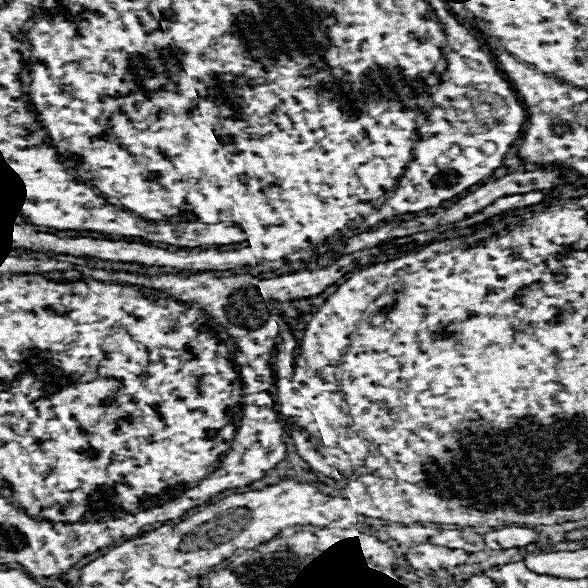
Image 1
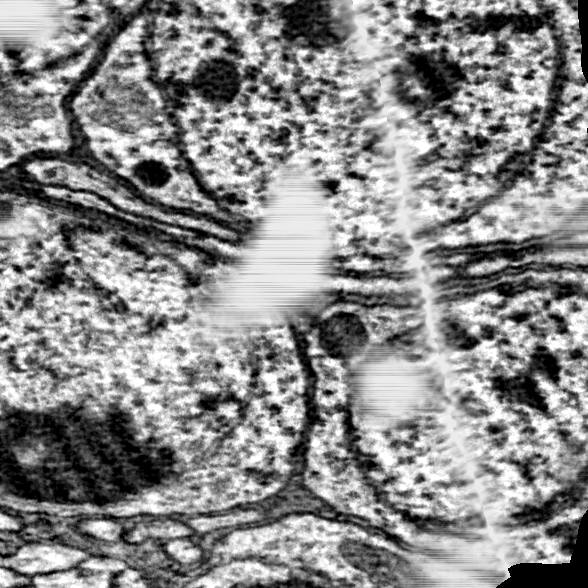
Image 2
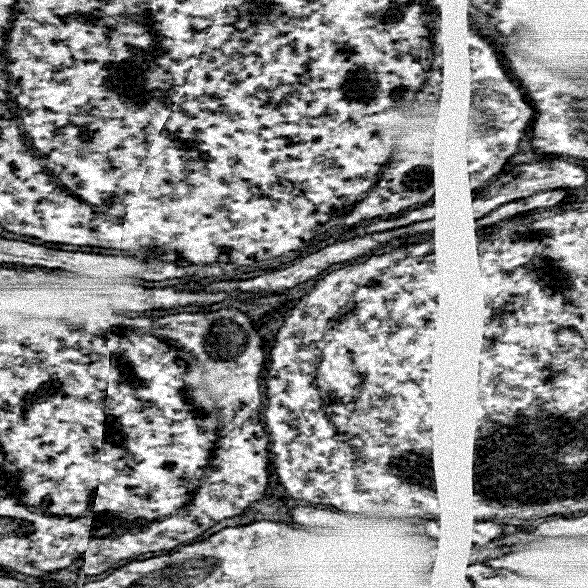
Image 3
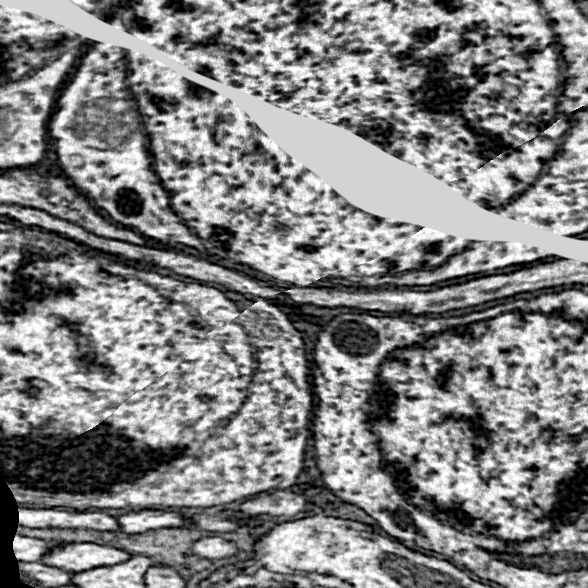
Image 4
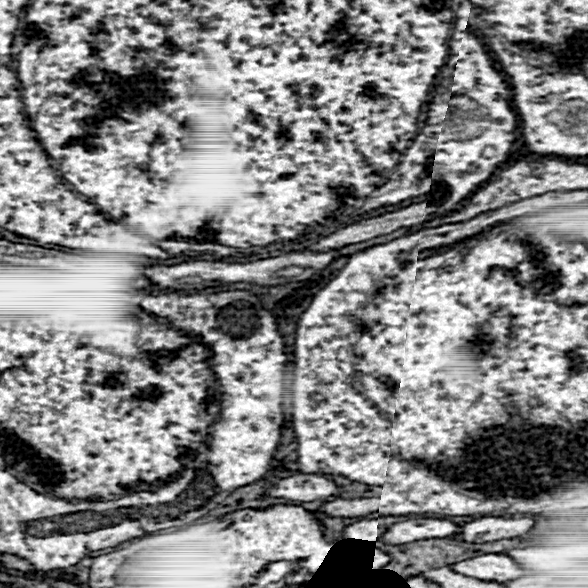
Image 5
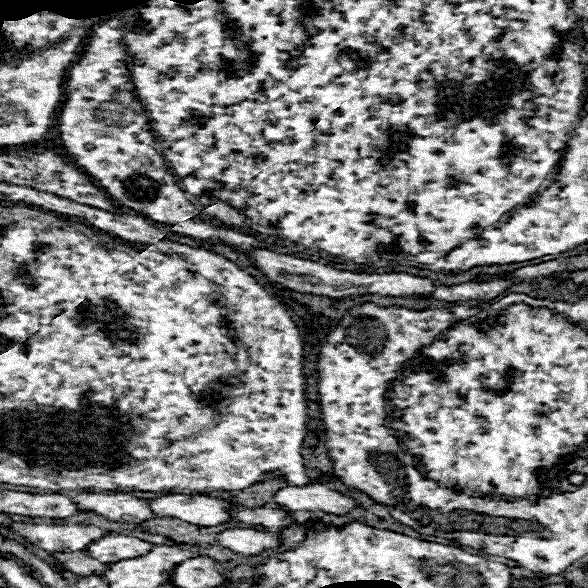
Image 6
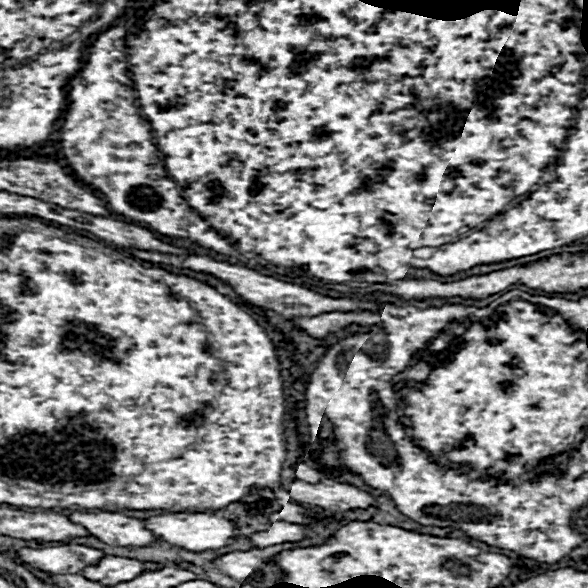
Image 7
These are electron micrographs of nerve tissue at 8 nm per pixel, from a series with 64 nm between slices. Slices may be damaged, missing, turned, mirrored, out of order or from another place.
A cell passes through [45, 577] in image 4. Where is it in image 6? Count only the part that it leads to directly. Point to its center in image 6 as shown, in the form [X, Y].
[80, 564]

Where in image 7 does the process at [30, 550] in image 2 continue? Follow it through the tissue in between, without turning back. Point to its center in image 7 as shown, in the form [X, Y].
[114, 570]

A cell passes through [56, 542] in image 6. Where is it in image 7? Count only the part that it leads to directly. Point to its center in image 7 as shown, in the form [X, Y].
[65, 559]

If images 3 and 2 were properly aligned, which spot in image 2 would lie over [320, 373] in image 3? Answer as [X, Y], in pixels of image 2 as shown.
[245, 371]

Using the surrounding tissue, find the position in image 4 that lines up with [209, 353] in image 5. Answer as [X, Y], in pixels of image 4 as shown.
[388, 373]

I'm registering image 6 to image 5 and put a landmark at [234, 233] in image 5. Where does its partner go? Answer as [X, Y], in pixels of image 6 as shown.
[365, 241]

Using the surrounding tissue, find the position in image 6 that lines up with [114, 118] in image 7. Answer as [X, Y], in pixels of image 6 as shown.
[111, 110]

